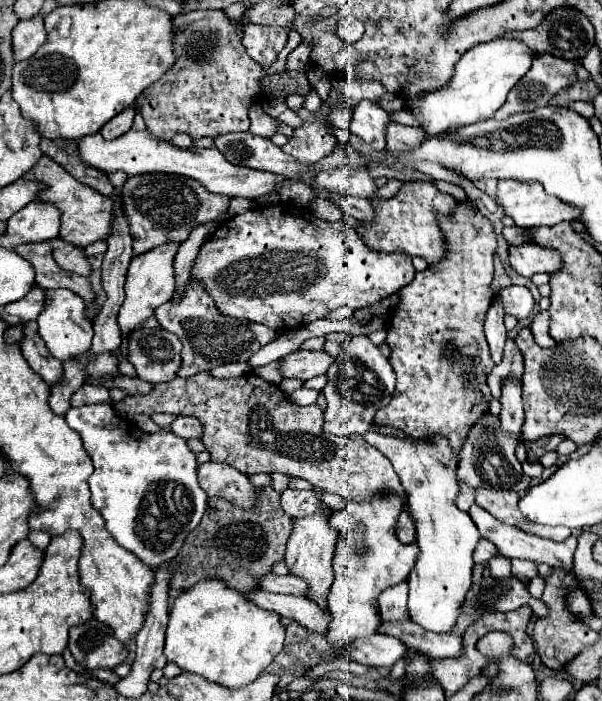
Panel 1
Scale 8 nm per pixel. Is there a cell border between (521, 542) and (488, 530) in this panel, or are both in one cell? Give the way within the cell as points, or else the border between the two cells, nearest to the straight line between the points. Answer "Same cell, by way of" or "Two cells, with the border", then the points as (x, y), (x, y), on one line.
Same cell, by way of (499, 535)

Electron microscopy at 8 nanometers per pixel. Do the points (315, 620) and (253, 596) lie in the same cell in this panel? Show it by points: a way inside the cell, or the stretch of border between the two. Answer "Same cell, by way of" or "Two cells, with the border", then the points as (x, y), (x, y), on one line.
Same cell, by way of (285, 603)

